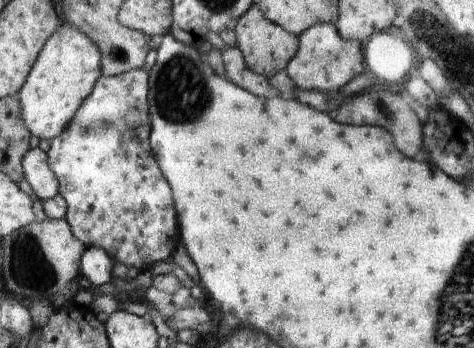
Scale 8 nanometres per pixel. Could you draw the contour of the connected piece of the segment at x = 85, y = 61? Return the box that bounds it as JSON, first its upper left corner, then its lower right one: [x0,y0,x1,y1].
[17,22,101,140]

